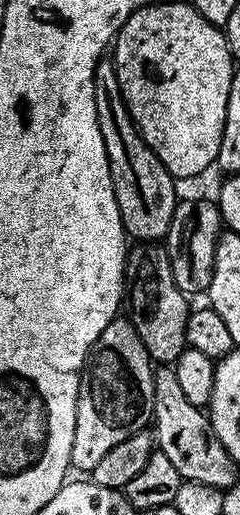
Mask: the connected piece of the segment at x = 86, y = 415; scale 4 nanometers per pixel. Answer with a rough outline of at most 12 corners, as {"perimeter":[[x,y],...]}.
{"perimeter":[[131,321],[80,373],[73,470],[149,428],[154,362]]}

